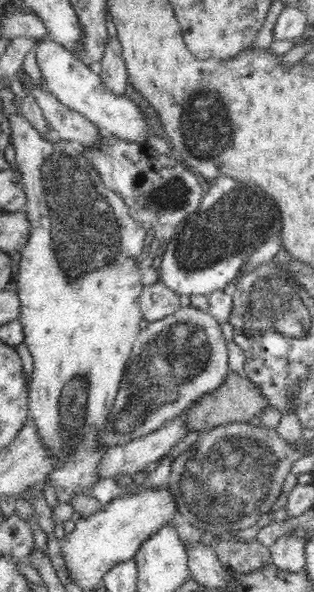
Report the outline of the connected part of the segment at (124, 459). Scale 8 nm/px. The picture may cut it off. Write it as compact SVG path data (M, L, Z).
M174 418L161 428L143 435L125 445L113 445L104 451L101 461L98 463L96 475L98 479L115 479L120 475L133 475L142 469L145 469L149 463L157 462L171 454L172 457L178 457L187 447L191 446L199 437L200 431L189 432L189 426L183 418Z

